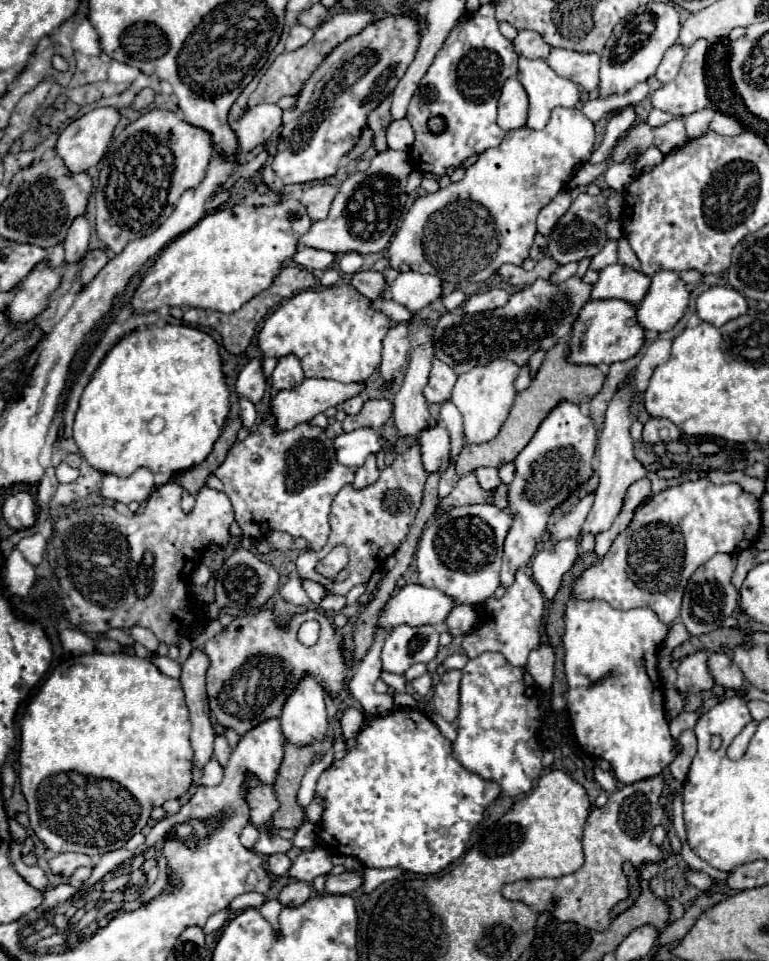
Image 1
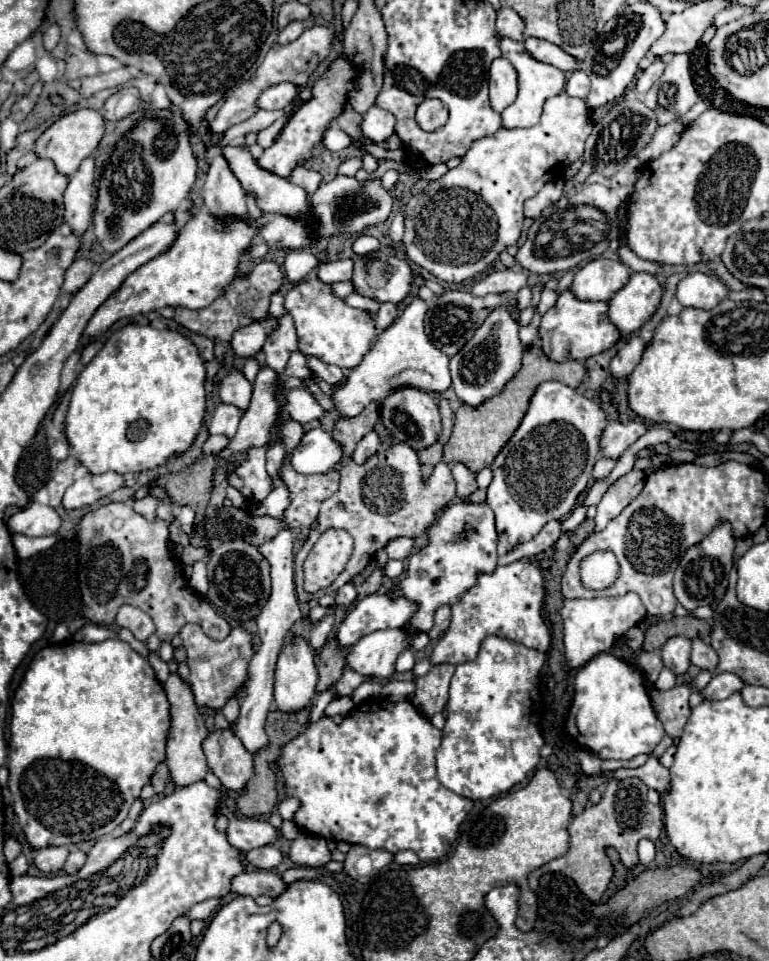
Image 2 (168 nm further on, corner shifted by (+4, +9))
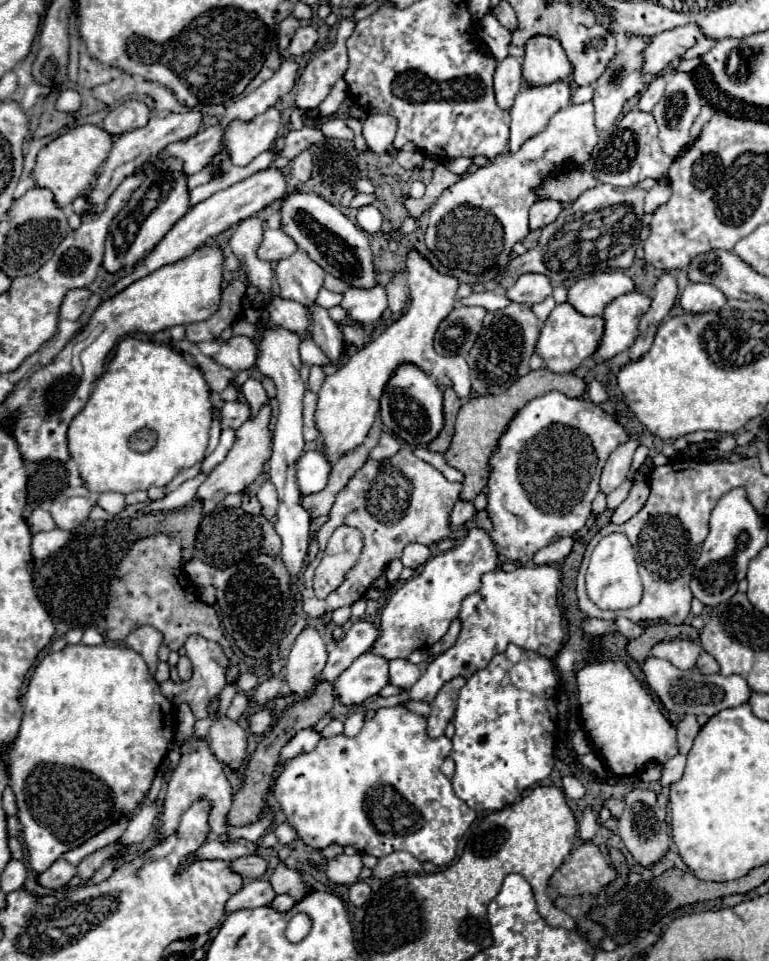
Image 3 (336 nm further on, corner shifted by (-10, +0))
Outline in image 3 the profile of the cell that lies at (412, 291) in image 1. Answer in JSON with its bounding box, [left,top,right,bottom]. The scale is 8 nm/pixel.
[341,282,387,324]

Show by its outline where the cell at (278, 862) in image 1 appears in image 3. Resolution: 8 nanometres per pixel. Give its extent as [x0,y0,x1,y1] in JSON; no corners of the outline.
[231,856,269,878]

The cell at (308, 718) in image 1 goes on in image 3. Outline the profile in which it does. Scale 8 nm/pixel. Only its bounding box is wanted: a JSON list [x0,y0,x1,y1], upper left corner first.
[285,628,327,702]

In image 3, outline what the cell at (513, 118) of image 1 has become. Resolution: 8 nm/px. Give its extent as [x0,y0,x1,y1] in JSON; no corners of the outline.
[495,58,523,110]

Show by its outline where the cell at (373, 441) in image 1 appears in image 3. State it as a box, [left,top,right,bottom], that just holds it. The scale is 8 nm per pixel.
[297,450,331,494]

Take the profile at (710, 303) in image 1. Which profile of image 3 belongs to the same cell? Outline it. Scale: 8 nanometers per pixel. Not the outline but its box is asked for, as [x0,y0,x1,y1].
[681,282,727,314]

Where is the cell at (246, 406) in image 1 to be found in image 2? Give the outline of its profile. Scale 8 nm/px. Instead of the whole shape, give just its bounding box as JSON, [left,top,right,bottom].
[209,405,241,437]

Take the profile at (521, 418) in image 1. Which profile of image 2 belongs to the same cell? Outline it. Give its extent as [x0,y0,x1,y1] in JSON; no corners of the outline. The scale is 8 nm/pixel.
[443,345,585,473]

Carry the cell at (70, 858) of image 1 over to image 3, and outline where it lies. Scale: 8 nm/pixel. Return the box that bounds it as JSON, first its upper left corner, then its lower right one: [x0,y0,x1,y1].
[39,858,75,888]

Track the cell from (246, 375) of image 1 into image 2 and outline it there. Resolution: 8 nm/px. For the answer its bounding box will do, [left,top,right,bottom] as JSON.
[219,371,251,411]

